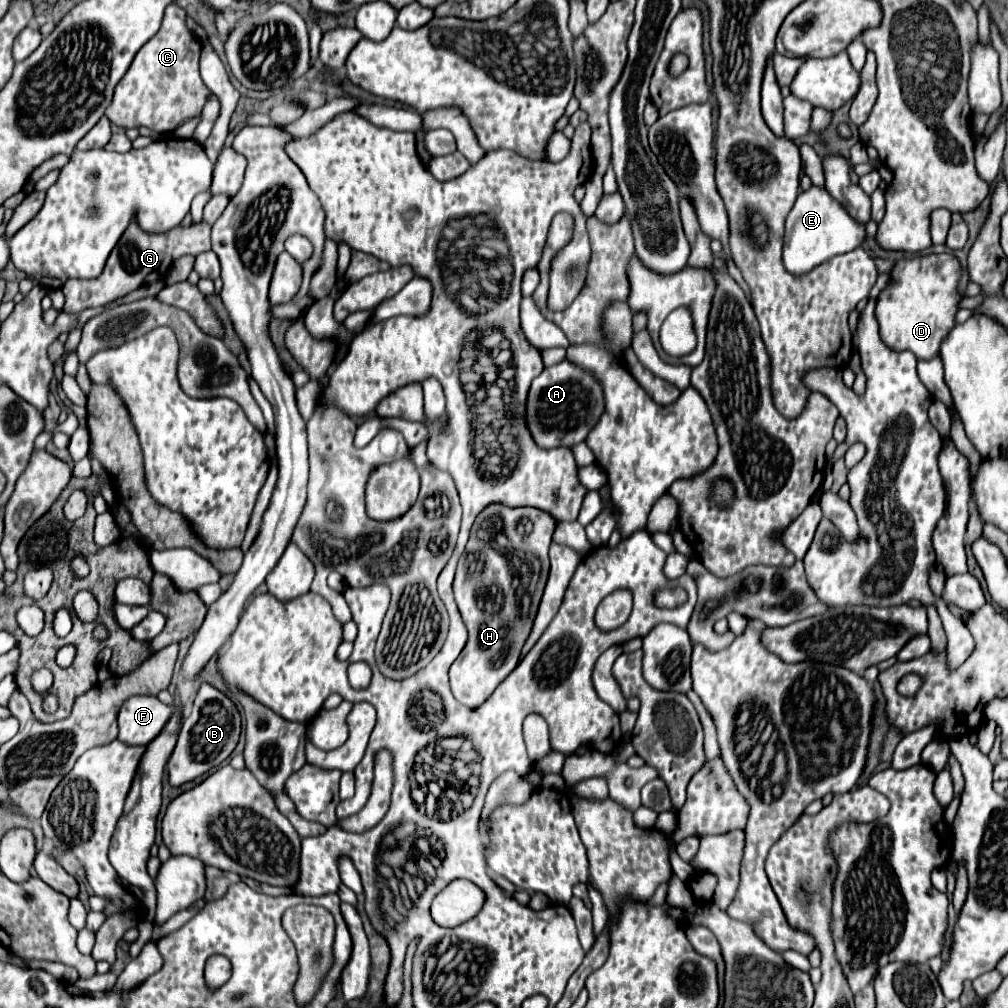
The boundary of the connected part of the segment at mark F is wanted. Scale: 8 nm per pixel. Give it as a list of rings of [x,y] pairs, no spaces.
[[[132,696],[122,704],[118,712],[118,728],[120,728],[118,740],[130,746],[138,746],[138,744],[146,746],[160,734],[160,730],[166,726],[170,716],[172,716],[172,706],[162,704],[156,696]]]

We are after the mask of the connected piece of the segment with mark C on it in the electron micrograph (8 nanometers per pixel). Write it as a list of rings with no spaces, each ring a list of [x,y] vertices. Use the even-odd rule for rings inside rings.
[[[178,4],[166,8],[162,28],[142,46],[142,52],[134,56],[134,64],[130,64],[130,72],[118,82],[114,100],[106,110],[106,118],[112,124],[122,128],[146,126],[164,136],[174,132],[184,120],[202,112],[210,90],[204,86],[198,72],[200,42],[188,32],[184,20],[186,12]]]

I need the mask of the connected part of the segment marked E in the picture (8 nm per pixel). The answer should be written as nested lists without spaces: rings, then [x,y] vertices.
[[[812,186],[806,192],[800,192],[794,208],[786,218],[784,232],[784,266],[792,274],[804,274],[822,262],[846,254],[858,248],[866,238],[866,226],[858,224],[824,188]]]

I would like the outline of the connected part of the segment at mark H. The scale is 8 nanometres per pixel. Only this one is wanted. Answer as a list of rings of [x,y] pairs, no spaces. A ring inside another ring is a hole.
[[[490,504],[476,516],[454,578],[454,598],[468,628],[468,642],[450,668],[452,694],[460,704],[478,708],[518,664],[548,580],[548,546],[552,542],[552,534],[558,544],[570,546],[583,556],[594,550],[582,524],[556,524],[548,512],[538,508],[508,508],[504,504]],[[522,518],[532,522],[532,532],[528,536],[518,534]],[[494,524],[498,524],[498,532]],[[482,528],[490,532],[486,540],[478,536]]]

